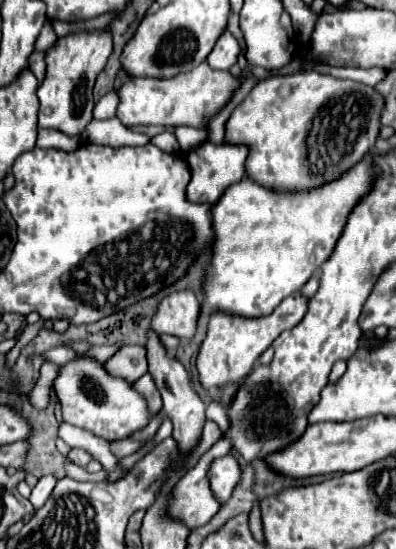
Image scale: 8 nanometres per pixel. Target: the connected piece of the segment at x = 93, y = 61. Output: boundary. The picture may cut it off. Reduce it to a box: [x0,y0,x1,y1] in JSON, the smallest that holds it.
[38,31,112,135]

